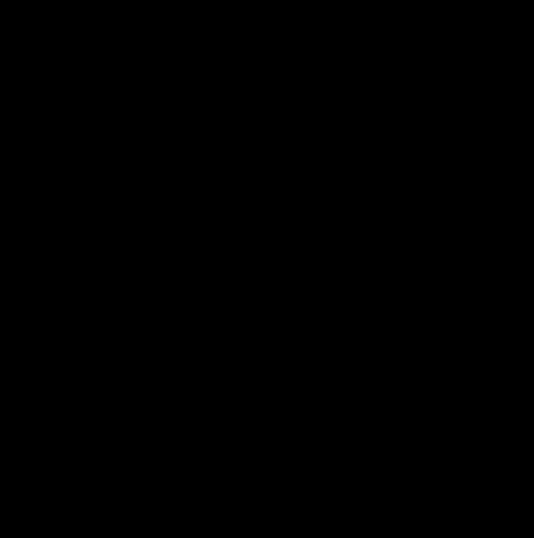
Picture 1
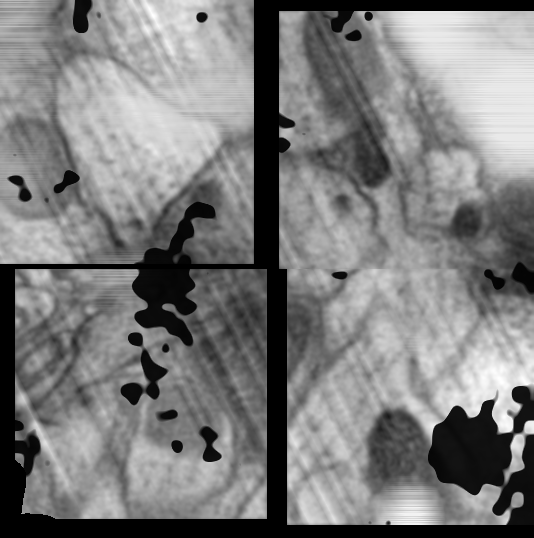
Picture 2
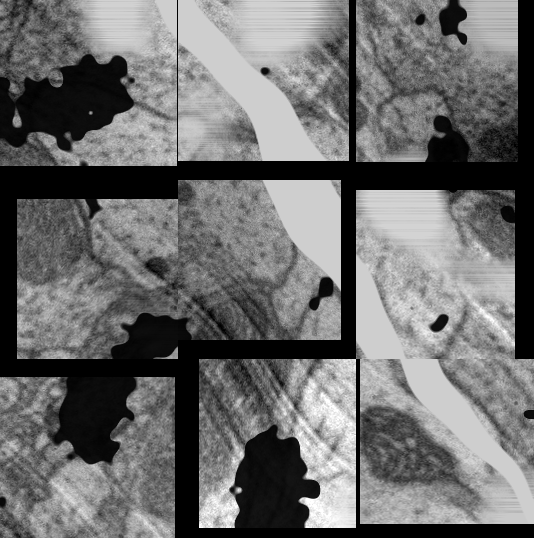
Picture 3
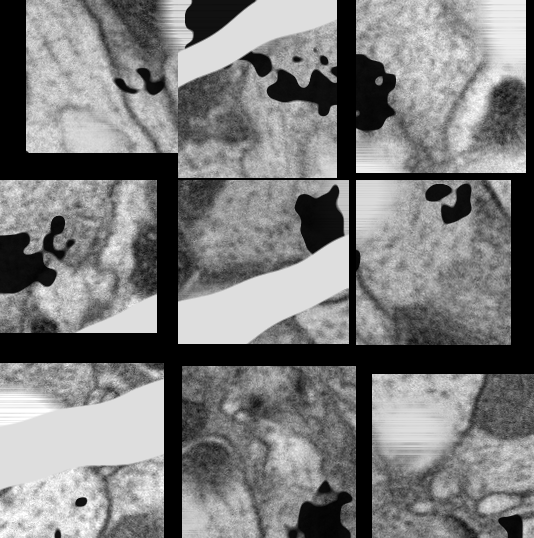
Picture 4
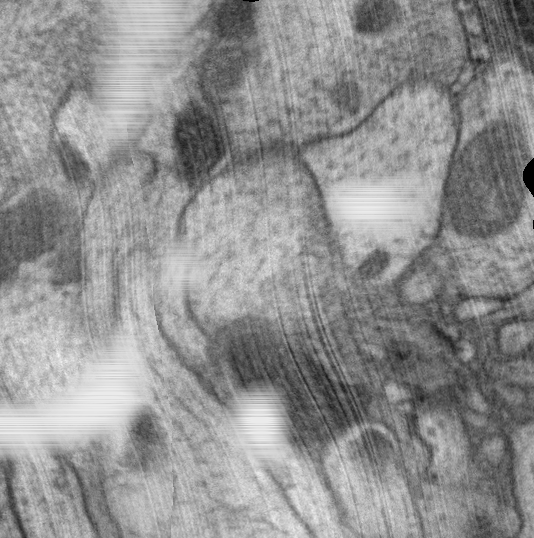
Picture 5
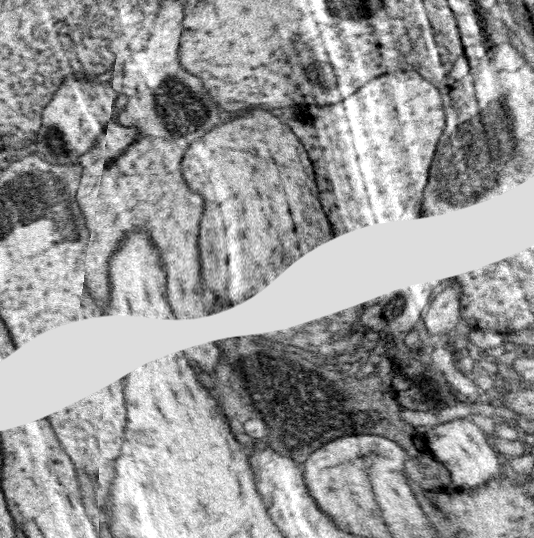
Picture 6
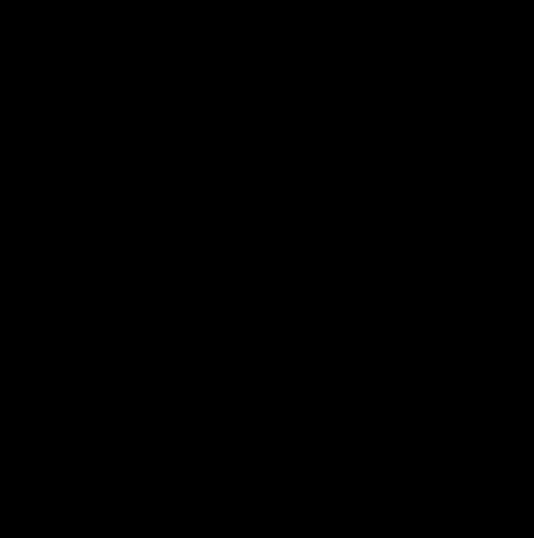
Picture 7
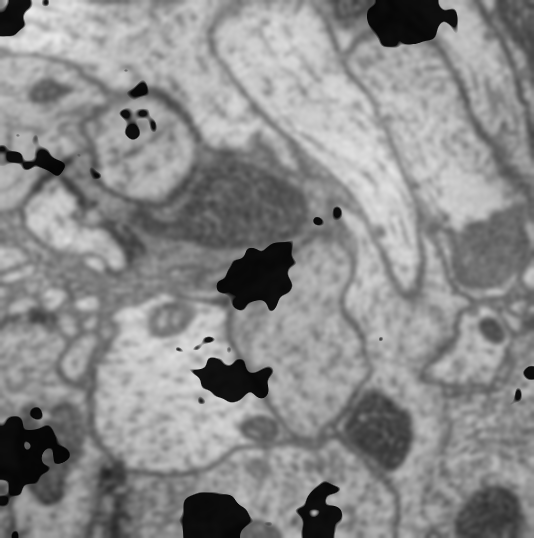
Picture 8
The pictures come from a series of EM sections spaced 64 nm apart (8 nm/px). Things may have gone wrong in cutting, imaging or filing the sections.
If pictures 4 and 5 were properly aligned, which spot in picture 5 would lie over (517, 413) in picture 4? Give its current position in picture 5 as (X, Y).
(481, 210)

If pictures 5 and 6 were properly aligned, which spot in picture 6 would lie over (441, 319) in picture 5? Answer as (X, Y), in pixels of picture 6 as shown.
(456, 353)

